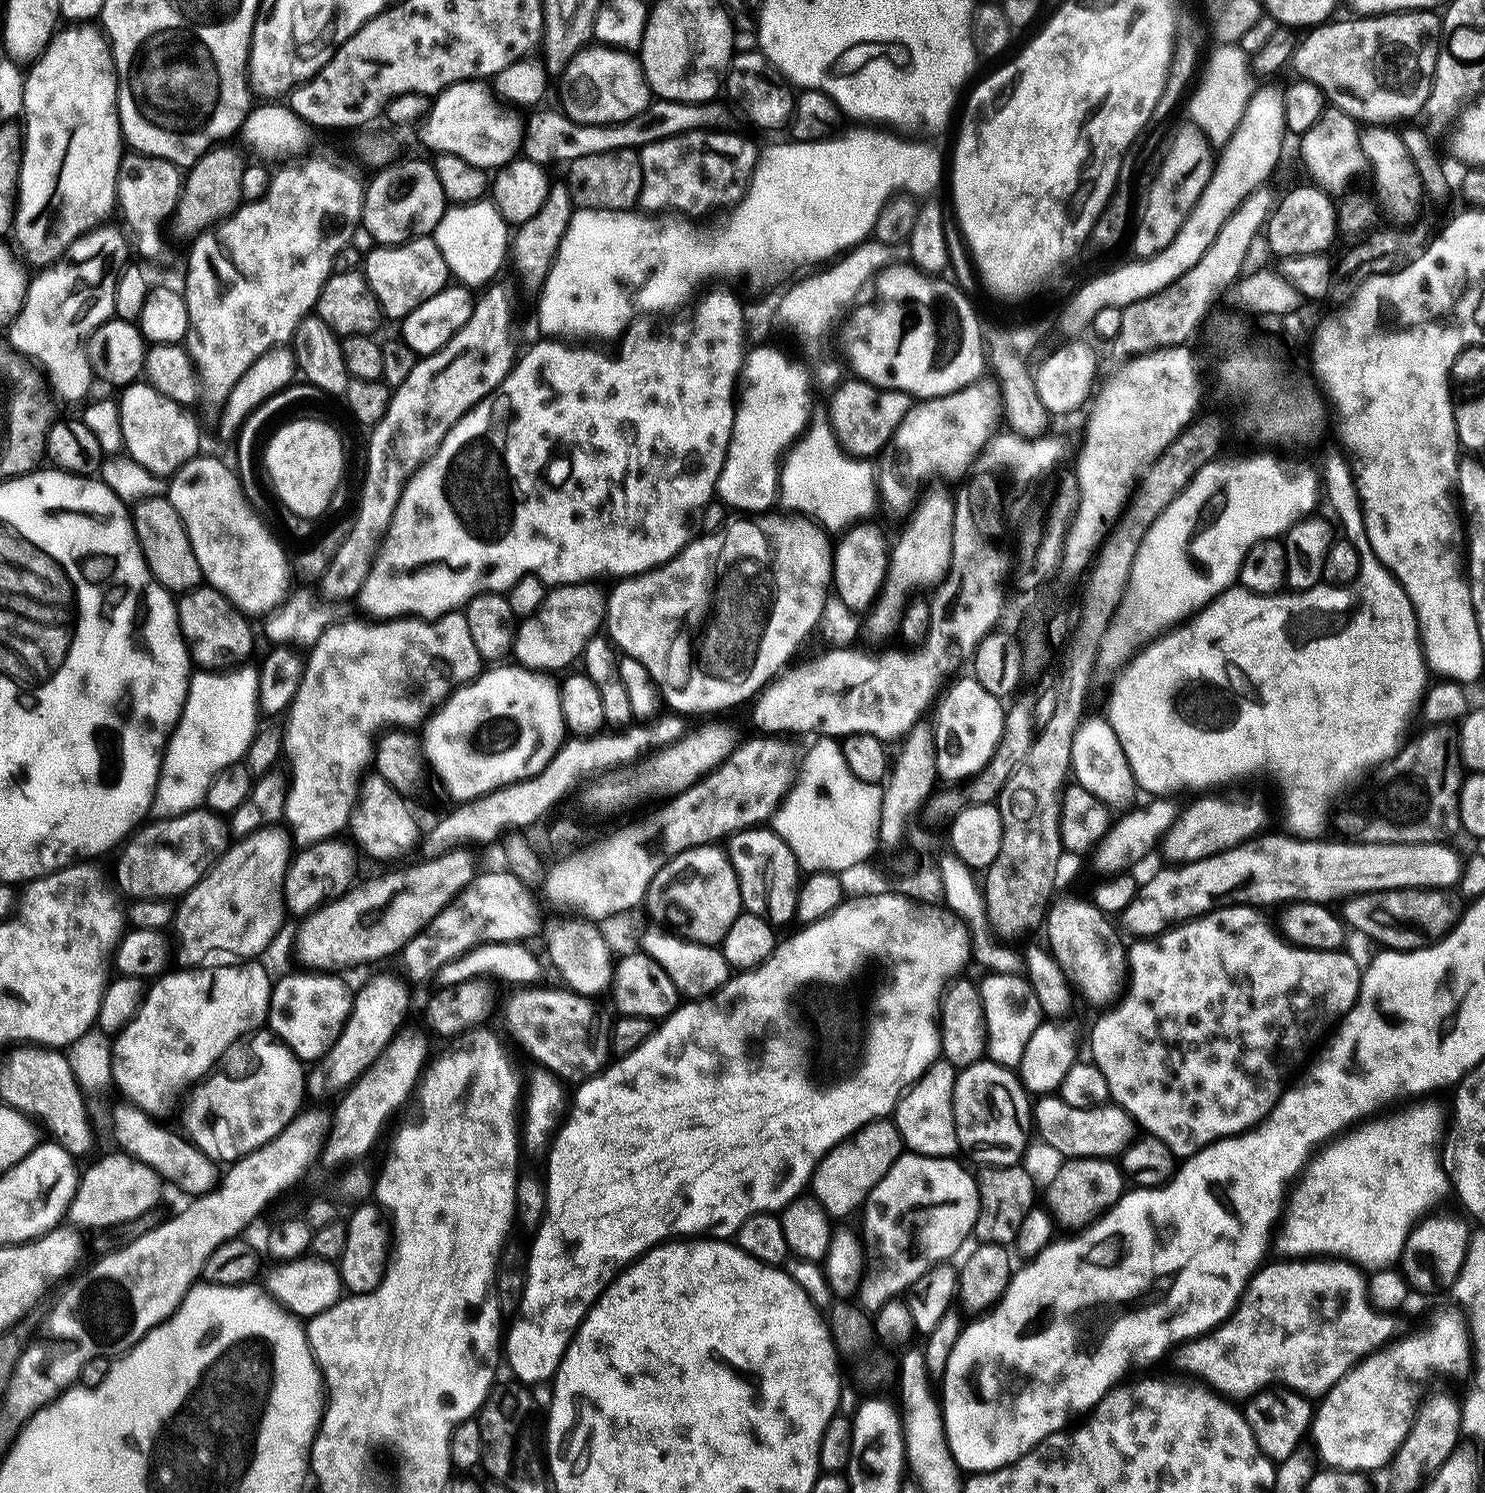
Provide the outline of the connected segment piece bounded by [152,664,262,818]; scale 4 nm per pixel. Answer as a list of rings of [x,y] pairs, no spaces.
[[[244,664],[241,668],[232,666],[225,676],[209,674],[204,670],[193,671],[188,681],[188,697],[184,709],[176,723],[176,731],[172,733],[167,748],[164,749],[162,766],[156,783],[156,793],[152,799],[152,812],[157,817],[180,816],[194,808],[201,807],[207,801],[210,782],[226,766],[241,763],[245,759],[248,747],[258,731],[256,715],[262,712],[260,706],[260,673],[255,667]]]

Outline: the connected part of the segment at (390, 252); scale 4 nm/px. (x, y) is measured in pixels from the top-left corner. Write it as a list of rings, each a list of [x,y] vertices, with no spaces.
[[[431,235],[413,236],[401,244],[372,246],[364,260],[362,271],[370,290],[376,295],[381,313],[393,322],[410,314],[426,298],[438,294],[449,283],[446,259],[439,252]]]

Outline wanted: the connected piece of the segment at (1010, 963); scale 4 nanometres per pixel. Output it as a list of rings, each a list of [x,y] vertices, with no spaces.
[[[946,852],[937,859],[939,876],[942,880],[945,907],[953,912],[967,926],[969,932],[972,960],[988,968],[987,971],[1018,974],[1024,970],[1023,955],[1010,948],[1009,943],[1001,941],[991,928],[988,907],[985,906],[983,887],[973,869],[962,862],[955,853]]]

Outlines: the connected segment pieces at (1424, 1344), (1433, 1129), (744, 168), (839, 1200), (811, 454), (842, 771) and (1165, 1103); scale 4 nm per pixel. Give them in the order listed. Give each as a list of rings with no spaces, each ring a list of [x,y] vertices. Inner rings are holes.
[[[1448,1312],[1444,1320],[1434,1321],[1432,1328],[1424,1328],[1421,1332],[1406,1337],[1405,1340],[1397,1339],[1381,1350],[1372,1352],[1356,1367],[1351,1368],[1329,1392],[1324,1393],[1314,1408],[1310,1440],[1316,1443],[1315,1451],[1318,1456],[1320,1451],[1320,1456],[1328,1463],[1325,1465],[1329,1469],[1368,1474],[1371,1473],[1371,1468],[1380,1468],[1393,1459],[1407,1436],[1418,1404],[1416,1384],[1411,1380],[1412,1368],[1417,1368],[1420,1372],[1460,1372],[1464,1367],[1469,1367],[1469,1330],[1465,1321],[1459,1315],[1457,1316]]]
[[[1424,1102],[1413,1103],[1416,1104],[1413,1108],[1396,1112],[1385,1120],[1373,1119],[1361,1123],[1351,1129],[1352,1140],[1348,1134],[1341,1135],[1338,1138],[1341,1140],[1335,1139],[1311,1157],[1312,1172],[1305,1171],[1299,1177],[1298,1184],[1304,1188],[1291,1189],[1291,1203],[1283,1209],[1282,1223],[1274,1236],[1274,1248],[1280,1251],[1281,1257],[1339,1258],[1351,1261],[1361,1270],[1393,1267],[1404,1248],[1409,1231],[1422,1218],[1427,1217],[1435,1209],[1432,1207],[1450,1192],[1450,1176],[1444,1170],[1441,1152],[1445,1117],[1444,1120],[1440,1117],[1434,1105],[1420,1103]]]
[[[712,131],[683,132],[650,142],[639,149],[642,190],[638,204],[645,213],[664,214],[669,211],[667,208],[673,208],[676,211],[673,213],[696,218],[692,216],[704,216],[715,208],[739,204],[748,189],[748,179],[756,164],[730,162],[730,154],[740,154],[742,134],[739,131]]]
[[[891,1119],[867,1124],[853,1136],[847,1136],[841,1144],[835,1144],[818,1162],[810,1181],[811,1195],[828,1211],[829,1217],[848,1216],[863,1205],[870,1189],[885,1176],[903,1152],[900,1131]]]
[[[835,438],[806,439],[797,439],[783,461],[779,507],[789,508],[792,511],[789,513],[811,518],[832,534],[867,521],[871,517],[868,515],[876,508],[876,500],[878,504],[878,476],[873,465],[871,468],[867,459],[849,454]]]
[[[820,736],[808,748],[808,753],[803,753],[802,759],[798,764],[796,773],[796,783],[793,784],[790,791],[784,796],[784,801],[776,808],[775,814],[772,815],[770,828],[786,842],[790,850],[793,851],[794,858],[800,866],[808,870],[841,870],[840,868],[852,868],[855,864],[860,864],[875,848],[878,848],[878,837],[880,834],[880,815],[882,814],[882,798],[884,797],[884,789],[880,784],[871,784],[862,778],[858,778],[850,770],[850,766],[846,766],[846,758],[844,750],[839,739],[831,736]]]
[[[1246,904],[1215,908],[1213,912],[1205,912],[1195,920],[1183,921],[1155,938],[1133,939],[1133,944],[1130,944],[1126,952],[1126,972],[1130,979],[1122,995],[1115,1001],[1116,1008],[1102,1013],[1092,1024],[1090,1060],[1106,1077],[1111,1103],[1123,1108],[1139,1127],[1140,1124],[1144,1127],[1143,1131],[1147,1135],[1157,1136],[1162,1142],[1166,1142],[1166,1146],[1170,1146],[1177,1158],[1187,1158],[1195,1152],[1201,1152],[1216,1140],[1222,1140],[1225,1136],[1239,1136],[1249,1128],[1256,1127],[1279,1102],[1285,1088],[1289,1087],[1296,1064],[1303,1065],[1309,1059],[1308,1048],[1315,1049],[1325,1039],[1329,1029],[1344,1019],[1344,1015],[1352,1009],[1358,998],[1361,961],[1356,961],[1346,950],[1323,952],[1297,946],[1285,939],[1275,927],[1272,929],[1267,918],[1260,912],[1263,911],[1259,907]]]

